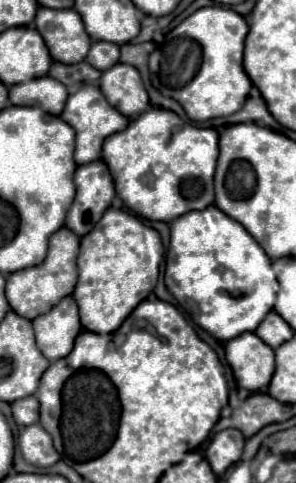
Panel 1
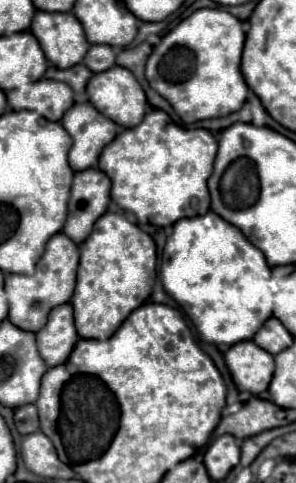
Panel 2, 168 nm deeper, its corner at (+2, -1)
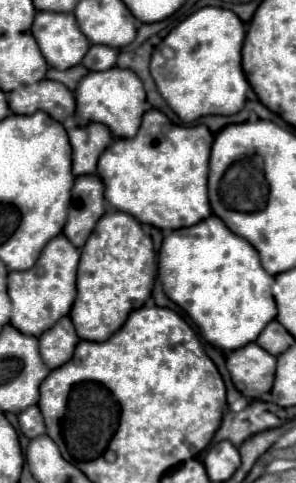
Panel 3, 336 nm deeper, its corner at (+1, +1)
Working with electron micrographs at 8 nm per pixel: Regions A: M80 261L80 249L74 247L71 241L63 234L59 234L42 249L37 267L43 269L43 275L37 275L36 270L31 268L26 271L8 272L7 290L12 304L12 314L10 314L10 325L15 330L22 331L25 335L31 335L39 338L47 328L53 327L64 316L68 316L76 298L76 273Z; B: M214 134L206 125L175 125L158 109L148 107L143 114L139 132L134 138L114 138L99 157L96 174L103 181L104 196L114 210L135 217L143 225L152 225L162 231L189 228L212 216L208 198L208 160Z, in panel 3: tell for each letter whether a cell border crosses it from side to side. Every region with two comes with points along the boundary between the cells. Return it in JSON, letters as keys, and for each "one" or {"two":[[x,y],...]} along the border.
{"A":"one","B":"one"}

